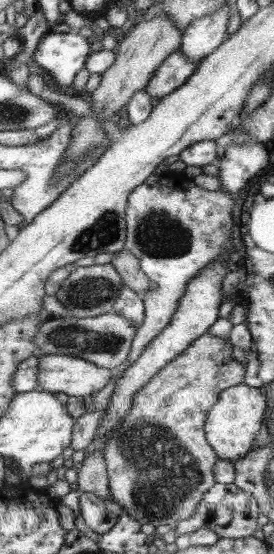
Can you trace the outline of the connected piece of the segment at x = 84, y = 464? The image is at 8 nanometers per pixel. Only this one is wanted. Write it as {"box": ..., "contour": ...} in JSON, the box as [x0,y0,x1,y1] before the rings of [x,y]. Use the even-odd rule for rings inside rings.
{"box":[78,451,112,499],"contour":[[[94,451],[80,463],[78,472],[78,485],[80,492],[93,492],[98,496],[112,499],[109,489],[109,476],[107,464],[102,451]]]}

